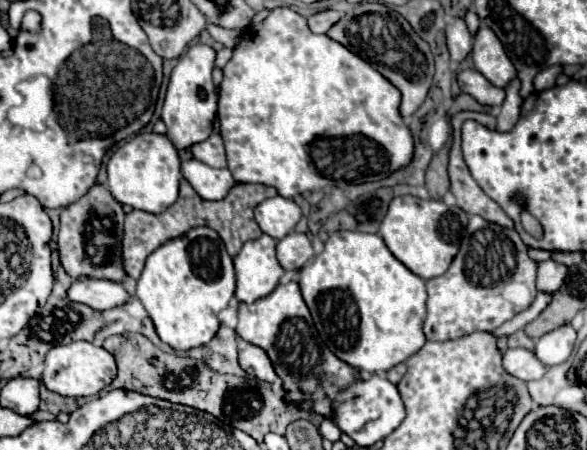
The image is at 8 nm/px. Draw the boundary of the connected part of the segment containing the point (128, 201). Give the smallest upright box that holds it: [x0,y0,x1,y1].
[106,133,180,213]

